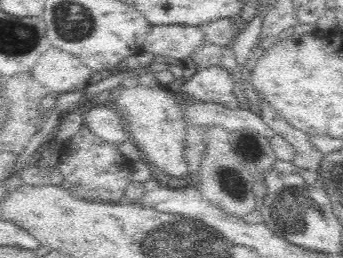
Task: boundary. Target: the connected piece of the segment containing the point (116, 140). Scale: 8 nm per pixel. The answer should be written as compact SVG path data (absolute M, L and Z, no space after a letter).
M110 103L98 104L83 114L83 125L102 141L120 145L130 139L122 118Z

